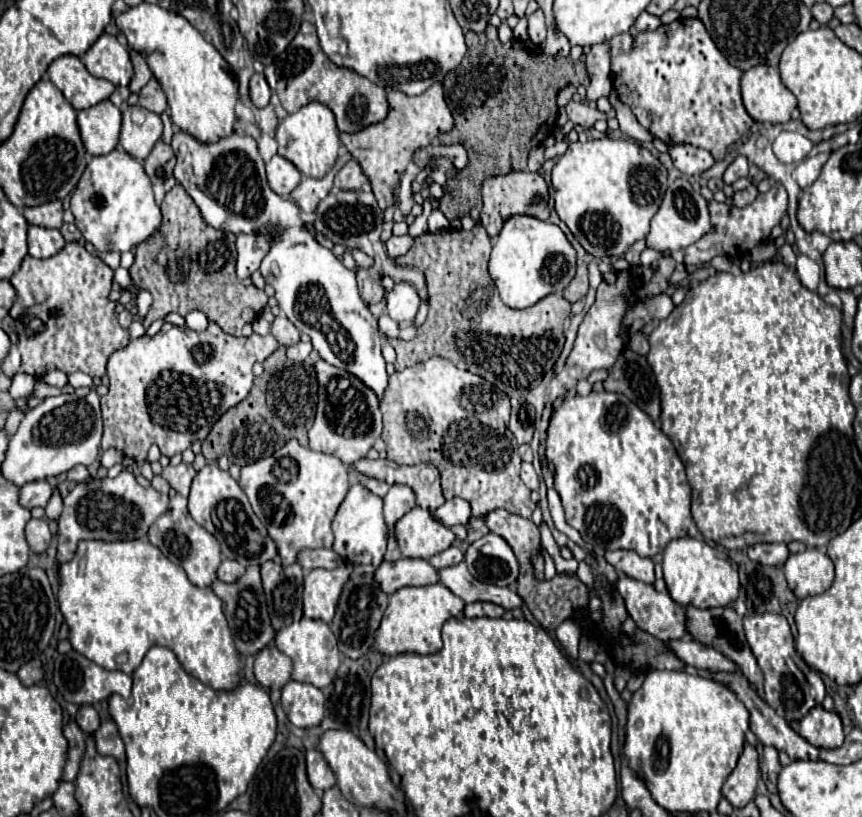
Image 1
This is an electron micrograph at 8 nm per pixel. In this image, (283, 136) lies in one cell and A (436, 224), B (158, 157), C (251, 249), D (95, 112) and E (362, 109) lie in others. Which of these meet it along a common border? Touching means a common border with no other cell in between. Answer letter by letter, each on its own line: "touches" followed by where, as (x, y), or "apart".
A: apart
B: apart
C: apart
D: apart
E: touches (323, 104)

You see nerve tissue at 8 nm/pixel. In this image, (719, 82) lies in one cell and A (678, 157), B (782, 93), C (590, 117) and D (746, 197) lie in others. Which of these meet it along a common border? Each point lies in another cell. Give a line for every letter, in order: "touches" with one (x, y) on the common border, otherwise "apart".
A: touches (697, 146)
B: touches (742, 100)
C: apart
D: apart

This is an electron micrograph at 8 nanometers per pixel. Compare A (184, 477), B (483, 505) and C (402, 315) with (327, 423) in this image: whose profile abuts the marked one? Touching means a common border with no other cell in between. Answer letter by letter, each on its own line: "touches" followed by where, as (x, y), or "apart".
A: apart
B: touches (381, 420)
C: apart

